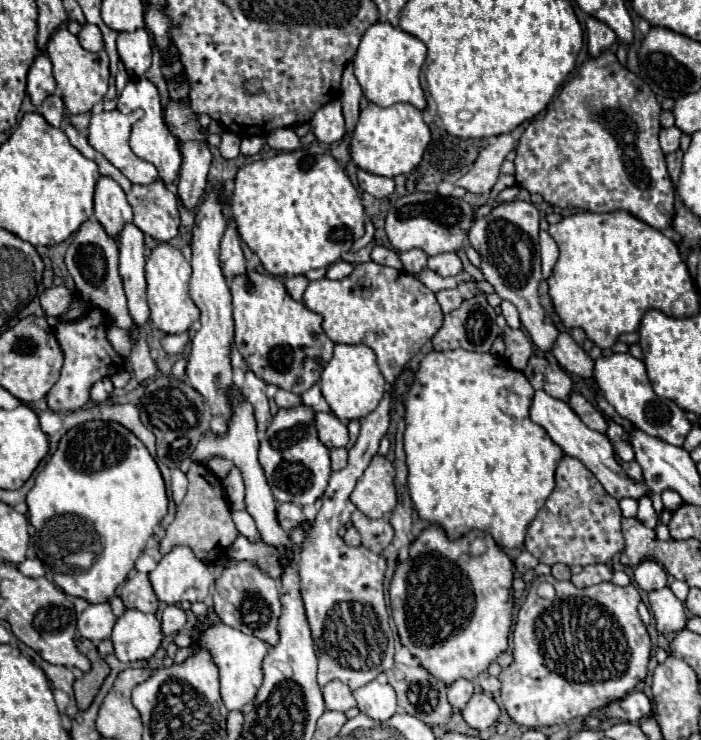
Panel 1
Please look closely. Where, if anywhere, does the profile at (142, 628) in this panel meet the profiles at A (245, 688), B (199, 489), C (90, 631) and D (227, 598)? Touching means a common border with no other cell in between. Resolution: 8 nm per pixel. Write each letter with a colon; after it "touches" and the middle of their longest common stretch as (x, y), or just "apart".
A: apart
B: apart
C: touches (113, 627)
D: apart

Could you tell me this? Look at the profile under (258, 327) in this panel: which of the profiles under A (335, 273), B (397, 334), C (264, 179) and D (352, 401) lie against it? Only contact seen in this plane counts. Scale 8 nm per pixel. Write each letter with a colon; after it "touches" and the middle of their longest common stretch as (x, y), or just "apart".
A: apart
B: touches (321, 323)
C: touches (272, 274)
D: touches (326, 364)

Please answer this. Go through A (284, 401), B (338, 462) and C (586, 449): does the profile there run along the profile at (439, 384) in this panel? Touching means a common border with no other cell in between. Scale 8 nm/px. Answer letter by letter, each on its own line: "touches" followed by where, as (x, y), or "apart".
A: apart
B: apart
C: touches (543, 427)

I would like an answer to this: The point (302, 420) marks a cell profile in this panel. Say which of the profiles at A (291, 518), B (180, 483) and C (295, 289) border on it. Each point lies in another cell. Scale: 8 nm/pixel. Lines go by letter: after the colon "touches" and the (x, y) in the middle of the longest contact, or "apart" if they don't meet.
A: touches (291, 502)
B: apart
C: apart

